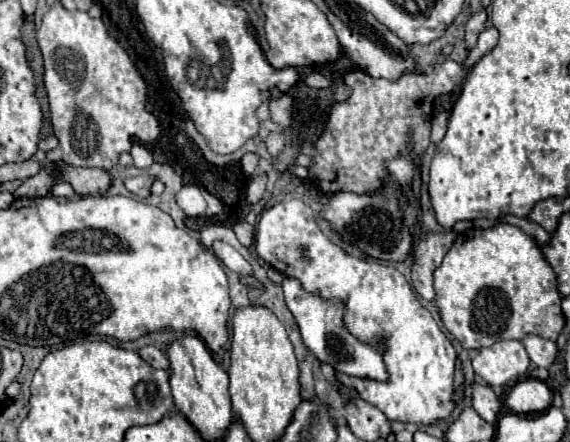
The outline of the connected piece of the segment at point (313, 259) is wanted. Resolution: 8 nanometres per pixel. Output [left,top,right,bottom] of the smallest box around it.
[254,199,458,425]

